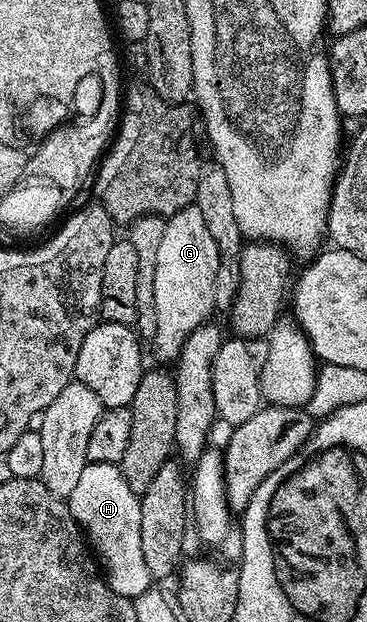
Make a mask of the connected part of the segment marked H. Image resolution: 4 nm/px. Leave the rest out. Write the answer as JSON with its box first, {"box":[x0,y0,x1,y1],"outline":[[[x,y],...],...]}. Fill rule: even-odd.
{"box":[66,465,154,600],"outline":[[[85,465],[74,491],[70,491],[66,500],[74,519],[86,534],[86,540],[102,566],[103,576],[114,593],[135,600],[135,597],[153,588],[154,579],[142,555],[140,497],[130,487],[130,483],[126,483],[119,465]]]}

